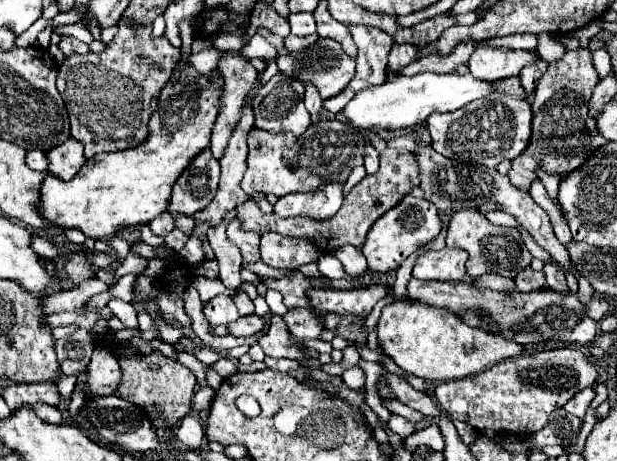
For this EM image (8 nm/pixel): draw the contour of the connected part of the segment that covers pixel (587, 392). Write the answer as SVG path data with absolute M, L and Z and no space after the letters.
M582 389L582 391L578 391L566 405L564 405L564 409L568 411L568 413L572 413L572 415L578 415L578 417L584 417L584 413L586 413L586 409L590 407L590 403L592 403L592 399L594 399L594 389Z

